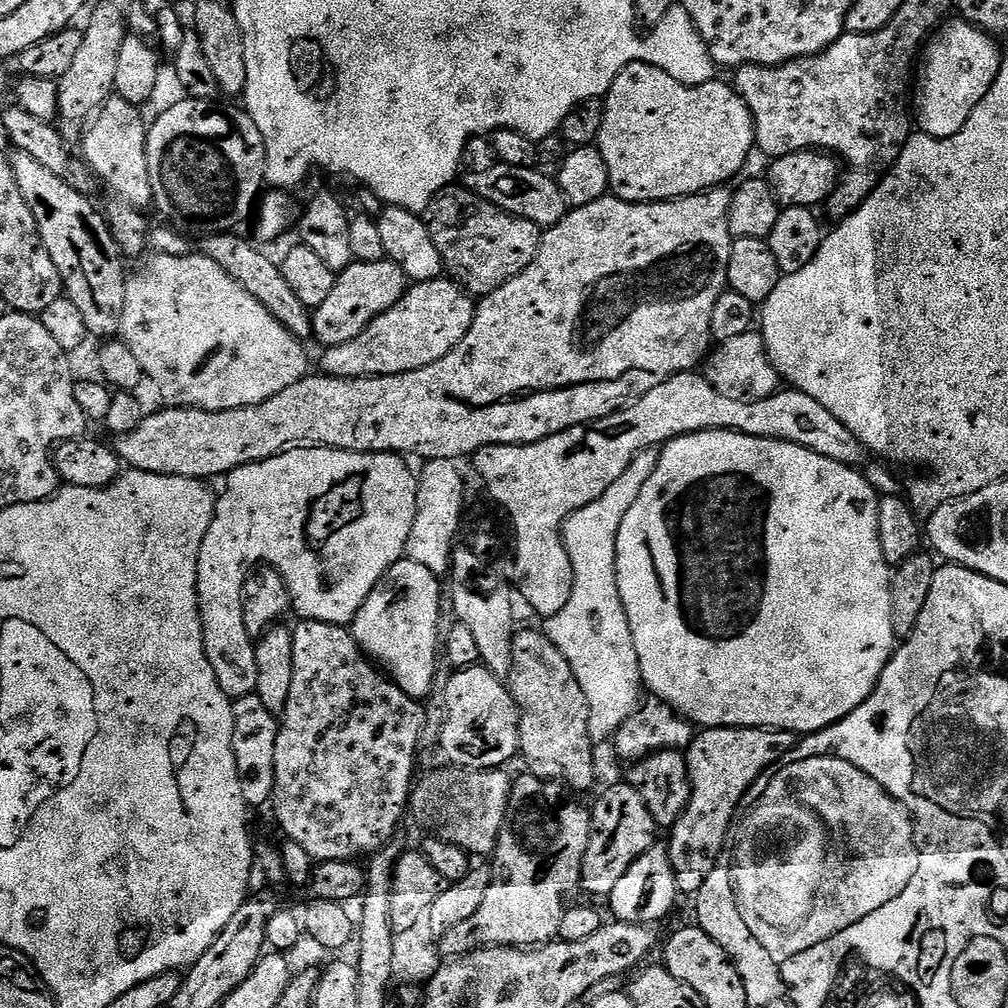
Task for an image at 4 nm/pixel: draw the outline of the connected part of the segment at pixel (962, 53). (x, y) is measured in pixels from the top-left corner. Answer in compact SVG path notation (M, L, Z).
M952 18L927 41L922 52L924 65L919 65L914 80L914 124L923 135L941 140L966 126L966 118L998 78L1002 53L992 40L995 39L989 33L968 21Z

